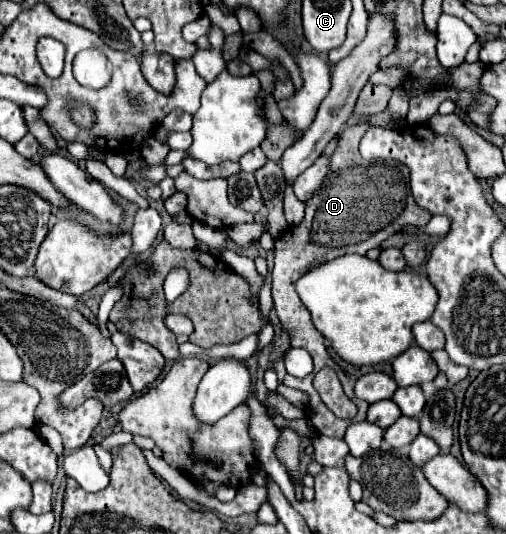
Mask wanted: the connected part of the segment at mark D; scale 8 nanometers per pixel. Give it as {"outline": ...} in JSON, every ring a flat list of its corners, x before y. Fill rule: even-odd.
{"outline":[[364,125,346,127,342,131,340,143,338,143,336,151,332,153,332,165,340,165,340,167,330,169,322,187,308,201,304,221,296,227,288,227,276,239,276,257,274,257,274,269,272,269,274,309,278,313,280,325,284,327,284,331,290,337,290,345,302,347,312,355,314,373,320,371,322,367,332,367,338,373,338,379,342,381,346,395,352,397,352,401,358,405,356,421,364,421,368,403,362,401,362,405,360,405,348,377,330,359,326,345,324,345,324,337,312,325,310,313,298,299,294,285,306,271,310,271,312,267,316,267,324,261,330,261,338,255,346,255,346,253,366,255,368,249,378,247,384,239,398,233,402,229,402,225,406,225,406,223,412,223,416,227,424,227,428,223,426,209,418,207,410,193,408,169,404,165,388,163,388,161,368,163,360,157,358,143,360,143,364,131,366,131],[332,171,336,171,336,173,332,173]]}

